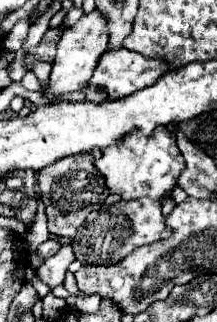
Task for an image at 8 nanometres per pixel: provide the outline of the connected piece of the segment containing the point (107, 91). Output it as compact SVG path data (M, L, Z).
M126 48L108 50L100 56L98 68L94 70L94 76L88 80L88 86L82 88L82 92L86 94L86 102L94 102L94 104L100 104L102 100L120 100L120 98L126 98L126 96L154 84L166 72L168 72L168 66L162 60L146 58L146 56L142 56L138 52L130 52Z

